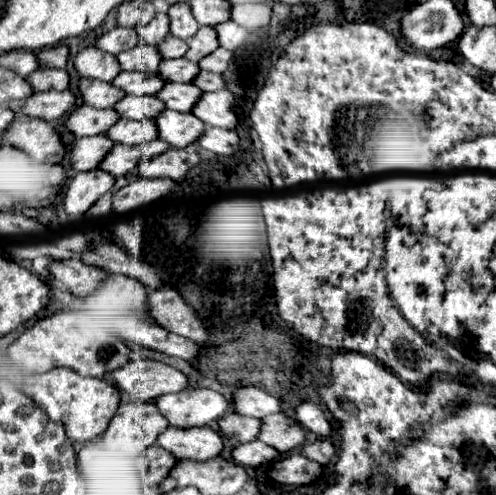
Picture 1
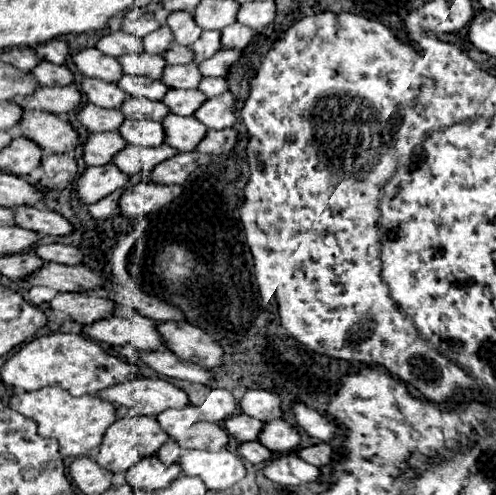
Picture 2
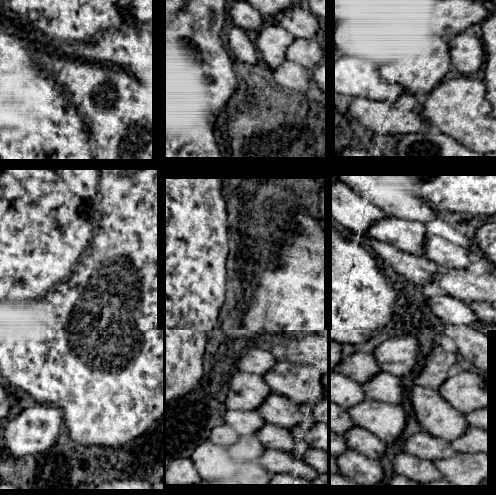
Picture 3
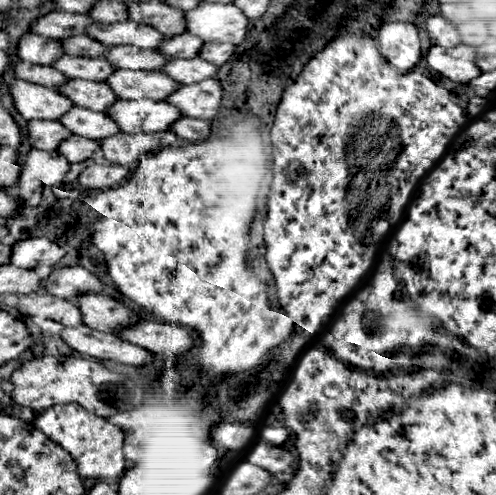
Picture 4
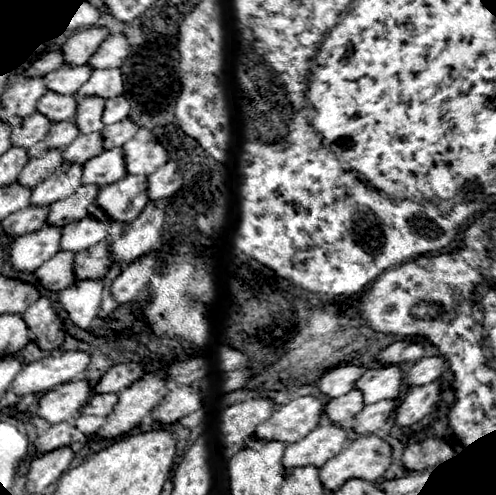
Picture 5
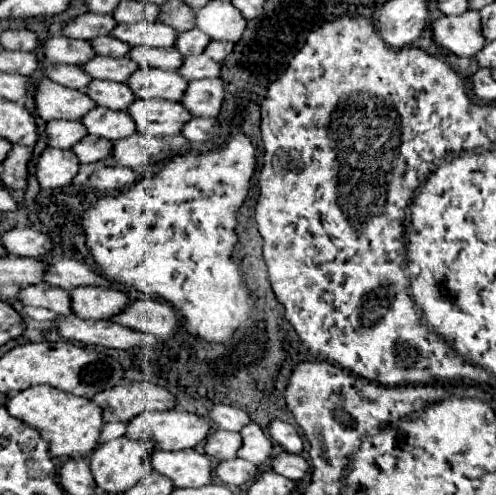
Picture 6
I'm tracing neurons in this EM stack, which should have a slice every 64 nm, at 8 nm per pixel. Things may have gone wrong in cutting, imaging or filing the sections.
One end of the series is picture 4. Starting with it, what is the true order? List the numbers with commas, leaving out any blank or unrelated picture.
4, 6, 3, 5, 1, 2

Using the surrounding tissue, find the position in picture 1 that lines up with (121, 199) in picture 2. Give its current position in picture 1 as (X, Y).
(120, 201)

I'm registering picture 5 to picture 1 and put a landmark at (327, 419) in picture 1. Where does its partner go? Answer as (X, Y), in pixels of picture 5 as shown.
(420, 335)

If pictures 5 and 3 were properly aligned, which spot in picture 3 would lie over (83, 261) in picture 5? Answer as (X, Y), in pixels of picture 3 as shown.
(353, 372)

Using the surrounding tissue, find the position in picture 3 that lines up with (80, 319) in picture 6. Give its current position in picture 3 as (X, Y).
(428, 226)

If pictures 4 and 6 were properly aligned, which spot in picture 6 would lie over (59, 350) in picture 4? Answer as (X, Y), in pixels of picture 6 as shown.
(39, 339)

